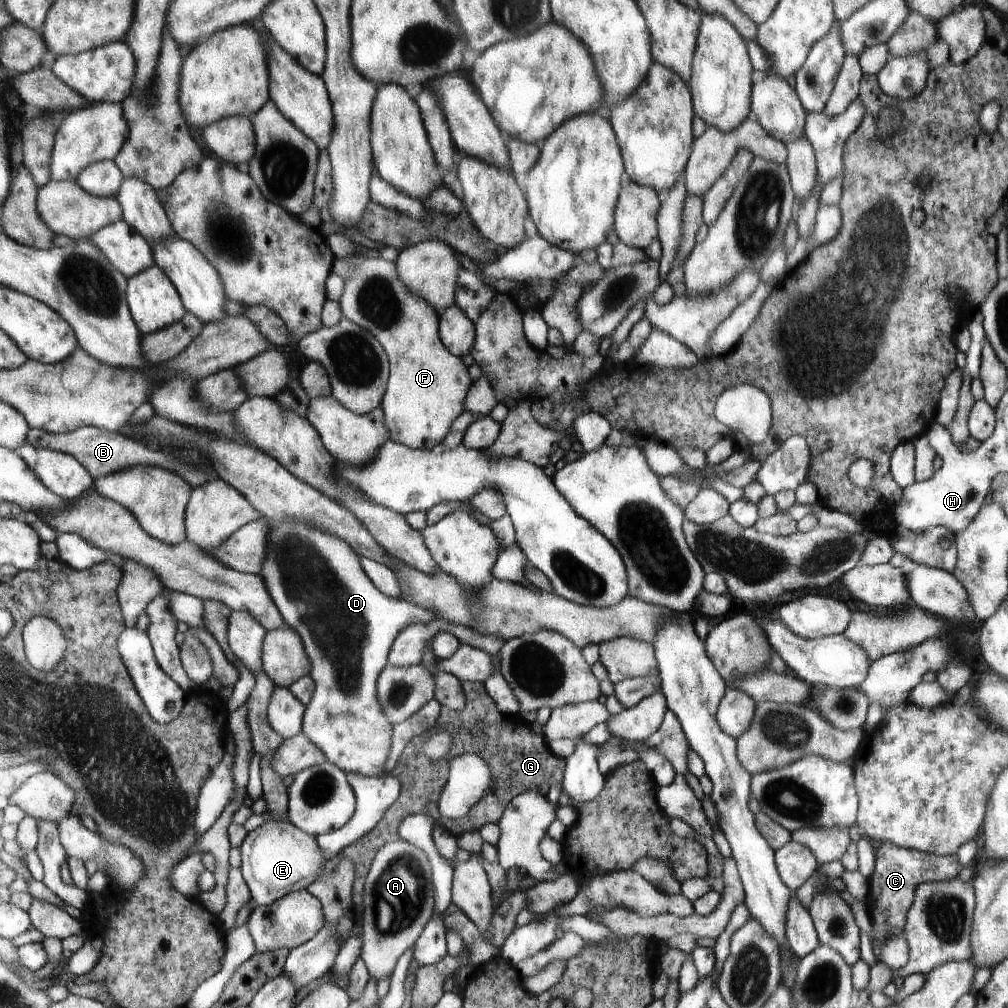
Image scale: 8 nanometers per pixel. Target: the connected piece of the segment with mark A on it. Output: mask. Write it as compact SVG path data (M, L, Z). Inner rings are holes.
M403 839L390 842L377 856L364 887L362 917L362 951L369 979L389 978L400 956L417 942L426 924L433 918L434 890L432 870L426 854Z

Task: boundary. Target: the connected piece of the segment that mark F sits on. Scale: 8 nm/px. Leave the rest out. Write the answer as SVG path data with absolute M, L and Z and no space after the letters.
M356 255L356 270L344 281L339 303L344 318L357 323L373 335L373 338L388 352L389 381L384 401L385 420L391 431L391 440L412 449L428 449L441 445L453 422L465 412L465 399L472 384L468 370L460 357L450 354L441 339L440 318L423 298L414 294L403 283L396 262L384 258L367 258Z

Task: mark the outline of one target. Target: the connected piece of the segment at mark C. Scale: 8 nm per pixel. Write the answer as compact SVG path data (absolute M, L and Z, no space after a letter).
M888 842L875 845L875 858L874 872L868 880L869 890L866 903L878 942L886 942L890 938L898 938L900 934L905 934L908 913L921 885L929 882L948 882L958 877L963 869L956 854L926 854L918 850L912 851L892 846Z

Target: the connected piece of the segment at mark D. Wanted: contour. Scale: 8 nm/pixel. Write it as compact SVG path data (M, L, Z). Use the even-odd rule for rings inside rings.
M282 520L271 525L273 532L269 538L269 552L260 575L285 625L301 636L306 655L312 660L309 676L314 680L315 691L310 703L305 705L302 733L320 748L326 761L340 767L347 776L387 776L394 725L386 719L378 702L377 682L389 663L389 651L402 630L414 626L414 622L428 624L435 619L435 614L402 598L384 596L365 574L361 557L342 538L324 530L314 530L314 527L302 522Z

